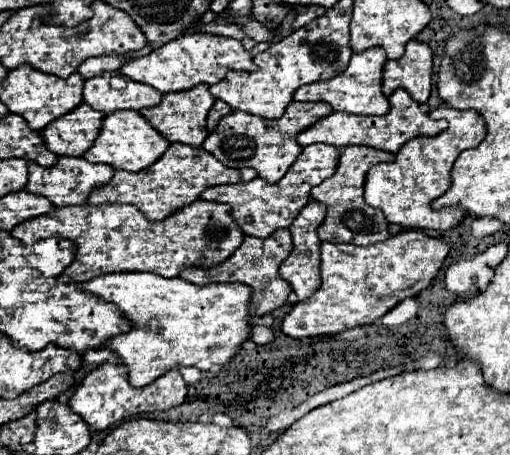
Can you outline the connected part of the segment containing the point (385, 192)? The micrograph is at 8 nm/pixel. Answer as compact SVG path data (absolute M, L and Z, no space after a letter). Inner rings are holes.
M442 105L430 111L432 119L446 119L450 125L436 137L416 137L408 141L398 153L394 163L378 163L366 175L366 193L364 199L368 205L380 209L388 223L398 223L406 229L436 229L448 231L456 229L467 213L461 208L444 208L435 211L430 207L434 199L438 199L450 187L450 171L456 157L470 147L476 147L486 137L484 117L474 109L454 109Z

